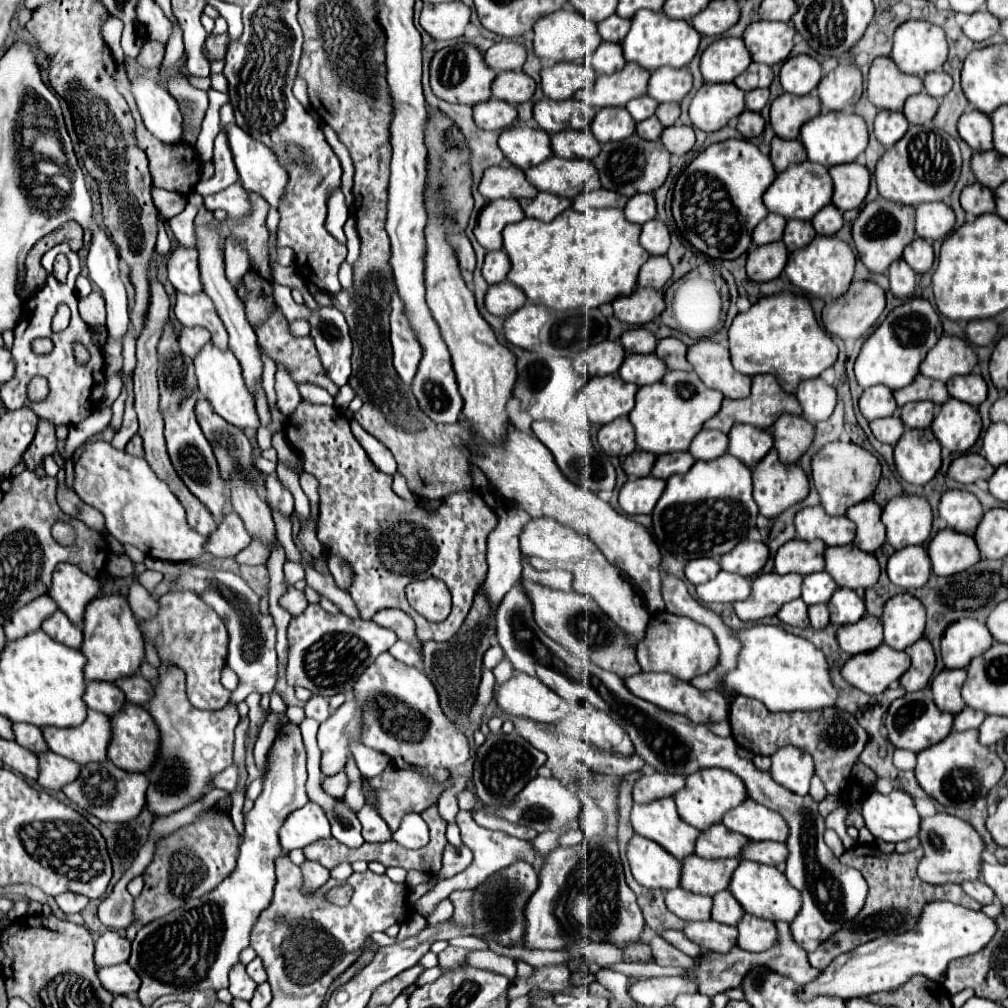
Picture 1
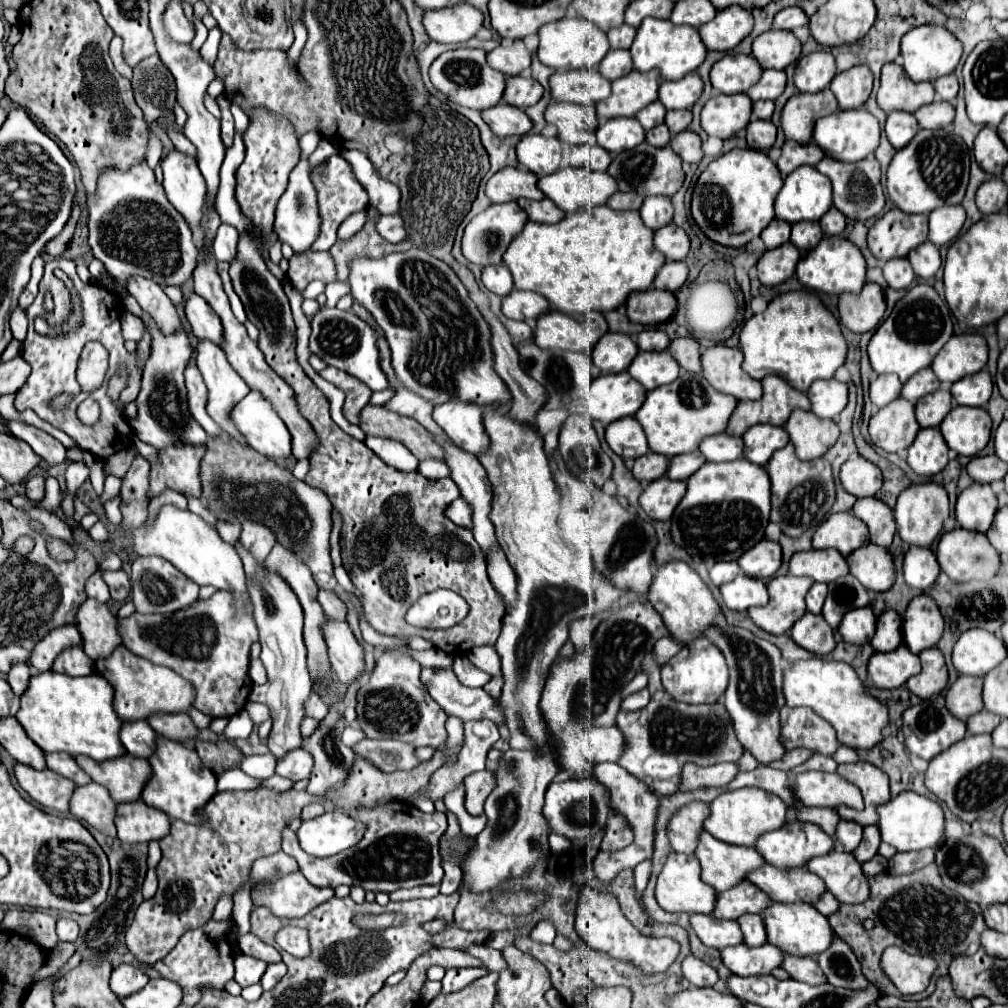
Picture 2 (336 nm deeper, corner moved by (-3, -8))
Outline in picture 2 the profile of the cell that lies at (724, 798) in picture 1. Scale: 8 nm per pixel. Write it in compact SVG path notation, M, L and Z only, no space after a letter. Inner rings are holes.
M744 787L736 791L726 791L720 797L714 799L710 805L712 813L704 823L704 829L716 837L718 841L732 843L732 845L748 845L754 847L758 837L762 837L768 831L780 829L788 821L788 805L774 793L756 789L756 787Z

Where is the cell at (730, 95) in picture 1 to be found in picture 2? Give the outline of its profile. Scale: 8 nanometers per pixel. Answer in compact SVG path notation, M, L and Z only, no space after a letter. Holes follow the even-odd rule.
M716 95L702 109L702 129L720 139L728 139L750 121L752 101L748 95Z

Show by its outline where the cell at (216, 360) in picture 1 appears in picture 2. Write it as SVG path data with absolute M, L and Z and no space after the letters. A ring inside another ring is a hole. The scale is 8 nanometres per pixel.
M250 391L232 411L232 421L236 421L236 427L244 433L250 447L268 459L292 455L290 431L260 393Z

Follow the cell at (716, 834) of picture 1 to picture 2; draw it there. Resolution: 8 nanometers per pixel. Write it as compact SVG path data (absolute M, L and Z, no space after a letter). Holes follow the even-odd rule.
M766 863L760 869L752 871L748 879L764 893L768 893L772 901L778 901L778 903L804 901L814 905L826 891L824 881L814 873L810 873L806 867L782 871Z

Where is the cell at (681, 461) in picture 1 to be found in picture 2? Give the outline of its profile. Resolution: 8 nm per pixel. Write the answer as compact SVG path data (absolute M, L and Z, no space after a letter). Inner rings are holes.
M692 451L692 453L686 453L686 455L676 455L676 457L670 459L670 467L668 467L668 473L666 475L670 479L686 481L704 463L706 463L706 459L704 459L704 455L700 451Z

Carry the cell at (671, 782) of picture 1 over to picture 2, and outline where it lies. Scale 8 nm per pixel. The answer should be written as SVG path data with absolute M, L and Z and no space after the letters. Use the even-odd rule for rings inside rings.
M690 803L676 811L668 825L668 837L676 853L692 855L698 847L700 833L704 831L704 821L708 819L710 807L706 803Z

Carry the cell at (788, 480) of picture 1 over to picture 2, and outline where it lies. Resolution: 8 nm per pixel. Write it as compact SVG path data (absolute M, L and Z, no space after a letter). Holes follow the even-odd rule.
M788 443L776 451L768 461L768 475L772 481L772 511L770 521L778 523L782 533L788 537L800 537L806 529L818 527L836 499L836 487L830 463L820 457L812 461L800 461L794 453L794 445Z

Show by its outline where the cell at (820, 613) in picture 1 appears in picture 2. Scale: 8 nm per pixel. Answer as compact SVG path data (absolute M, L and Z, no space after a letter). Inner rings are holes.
M846 575L828 585L828 597L826 597L822 615L828 621L828 625L836 629L846 611L854 607L864 607L868 603L870 603L868 589L856 577Z

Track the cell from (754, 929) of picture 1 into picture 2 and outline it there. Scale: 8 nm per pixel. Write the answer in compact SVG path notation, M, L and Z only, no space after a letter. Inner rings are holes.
M784 955L782 967L796 981L804 981L808 985L822 985L822 983L826 983L824 973L818 967L818 961L812 959L812 957L792 957L792 955Z

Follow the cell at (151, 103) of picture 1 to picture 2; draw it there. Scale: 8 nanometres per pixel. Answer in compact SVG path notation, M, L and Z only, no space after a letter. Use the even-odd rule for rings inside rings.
M172 149L162 161L164 193L176 211L186 219L190 229L198 227L204 217L206 183L194 159Z

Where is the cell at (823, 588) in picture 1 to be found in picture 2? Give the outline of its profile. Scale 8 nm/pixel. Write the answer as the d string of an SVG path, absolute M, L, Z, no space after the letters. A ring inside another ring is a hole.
M814 583L806 595L806 605L808 605L808 611L810 613L820 613L822 605L824 605L824 599L826 599L826 585L824 583Z

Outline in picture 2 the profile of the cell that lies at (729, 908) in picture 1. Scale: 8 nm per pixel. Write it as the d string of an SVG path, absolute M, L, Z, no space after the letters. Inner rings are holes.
M748 915L748 917L740 917L740 927L744 933L744 943L748 947L760 947L764 943L768 943L766 937L766 927L760 915Z

